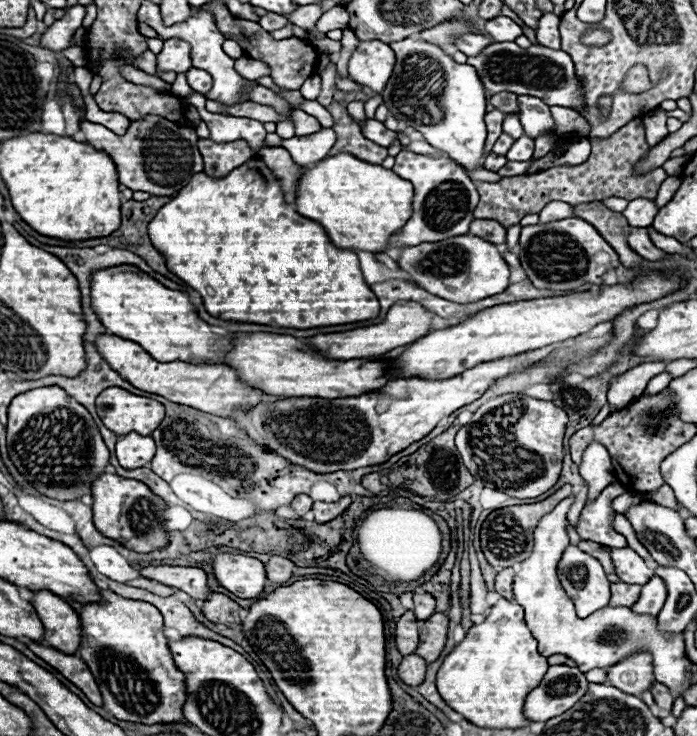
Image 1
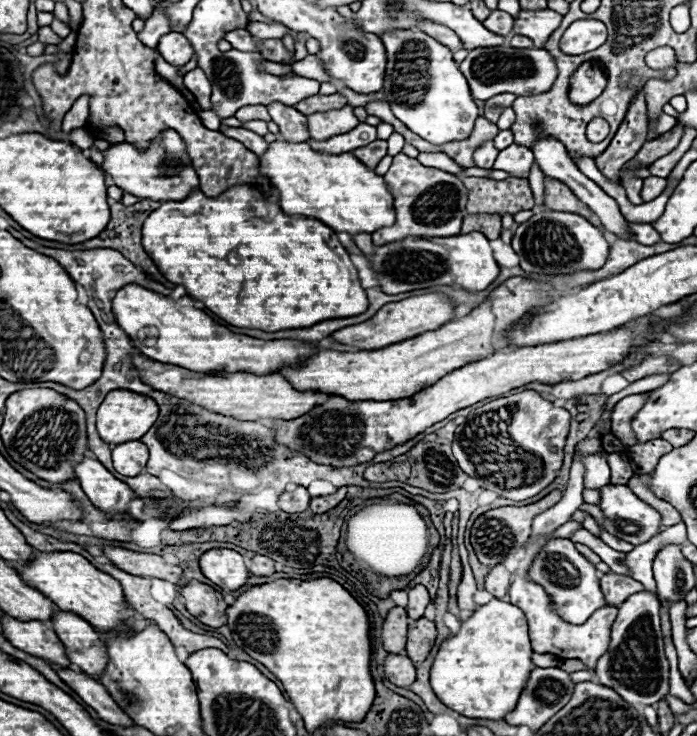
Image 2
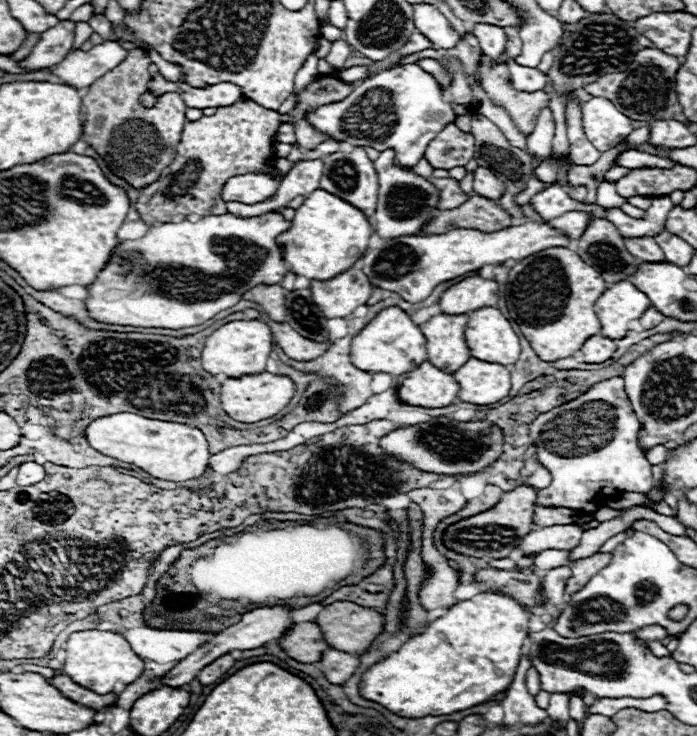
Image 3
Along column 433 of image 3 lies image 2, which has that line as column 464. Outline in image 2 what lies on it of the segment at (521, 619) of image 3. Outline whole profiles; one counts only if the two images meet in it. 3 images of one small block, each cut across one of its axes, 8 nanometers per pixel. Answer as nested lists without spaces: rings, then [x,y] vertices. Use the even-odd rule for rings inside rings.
[[[494,598],[464,620],[458,634],[440,644],[430,670],[430,684],[448,708],[468,718],[504,720],[506,712],[514,710],[534,668],[524,612],[514,604]]]

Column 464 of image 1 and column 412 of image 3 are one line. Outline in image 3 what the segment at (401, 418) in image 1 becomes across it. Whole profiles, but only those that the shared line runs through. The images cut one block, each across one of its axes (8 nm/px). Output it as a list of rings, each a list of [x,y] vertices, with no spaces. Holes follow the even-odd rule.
[[[428,360],[416,370],[398,376],[398,396],[410,406],[442,408],[456,400],[458,384],[452,374],[434,368]]]

